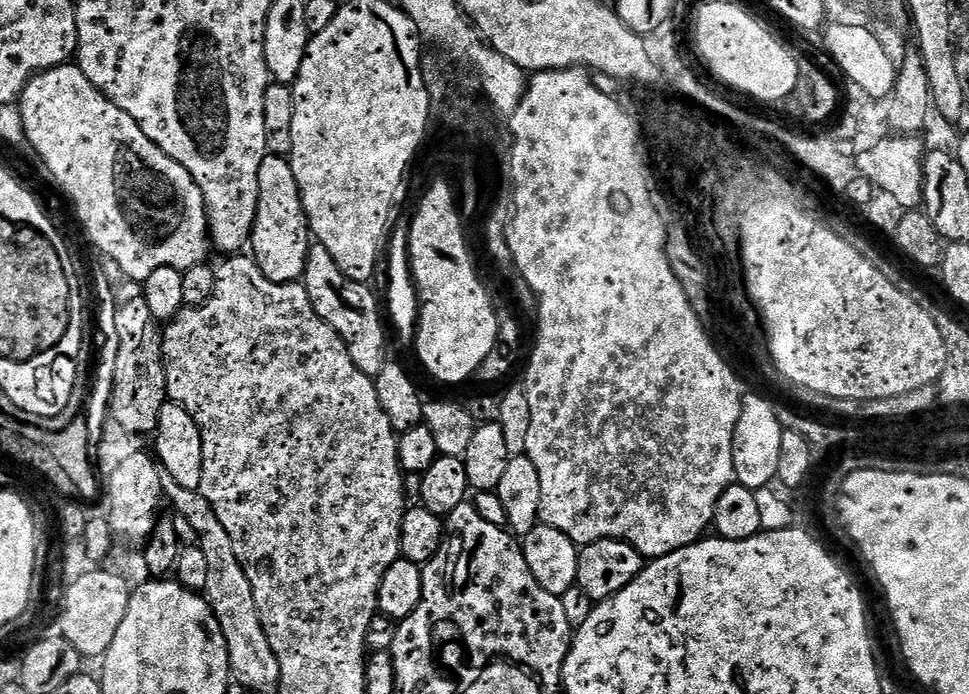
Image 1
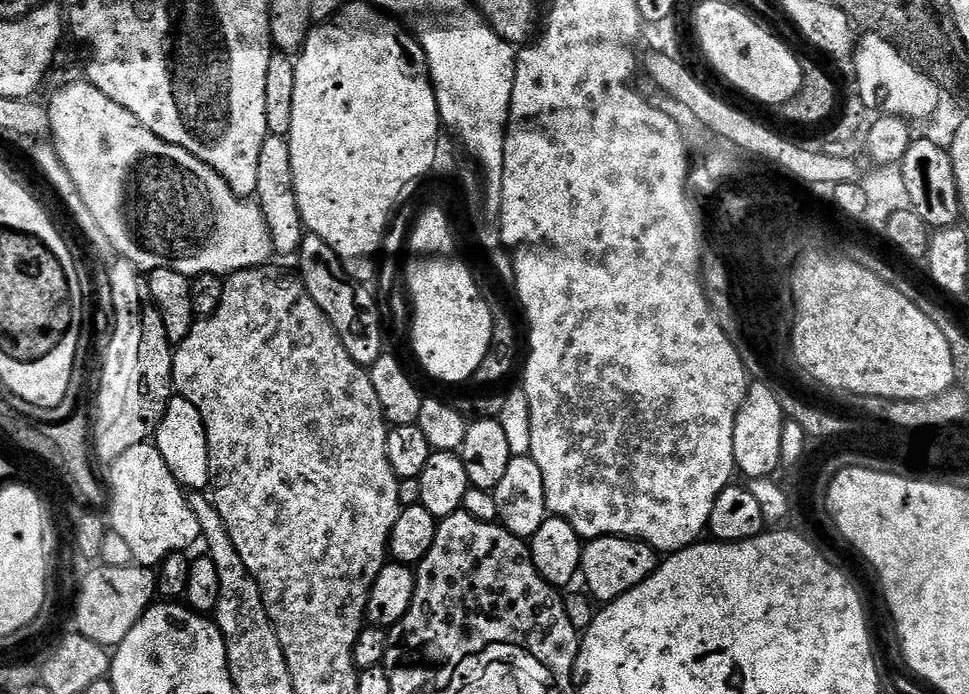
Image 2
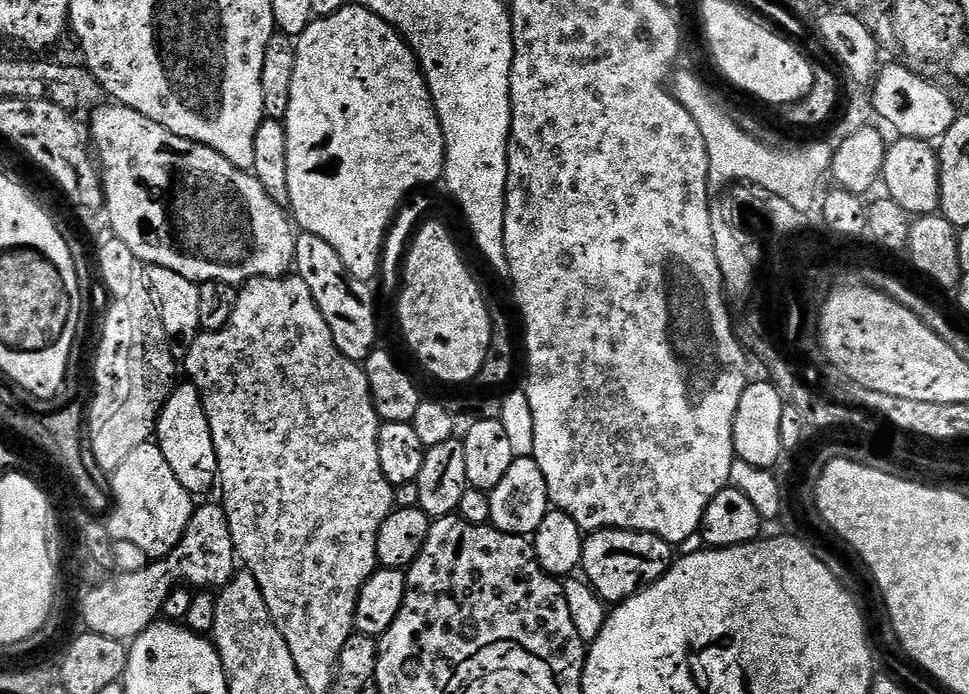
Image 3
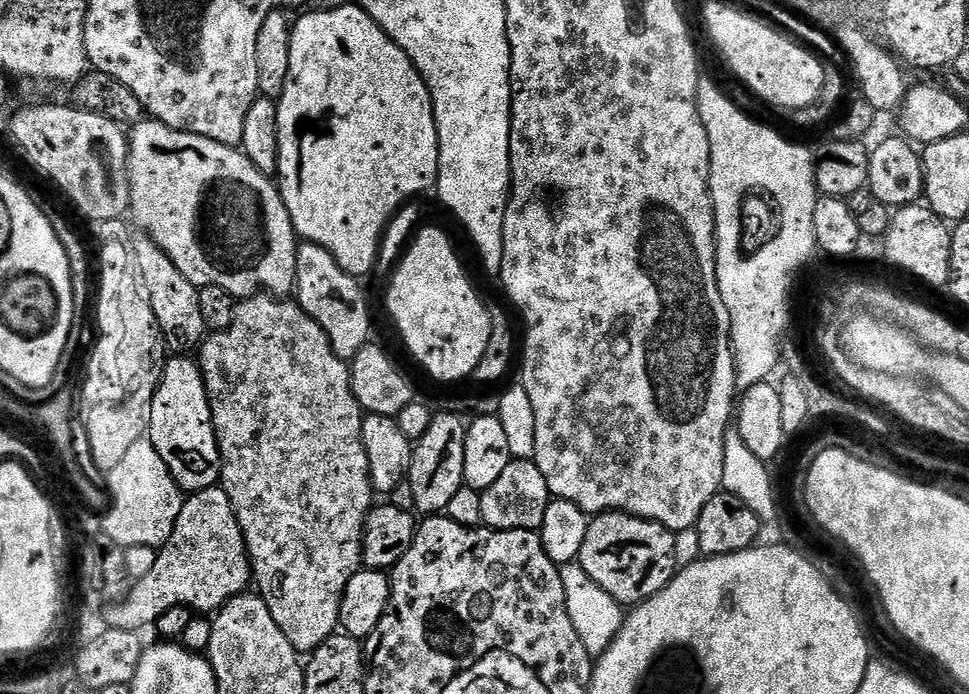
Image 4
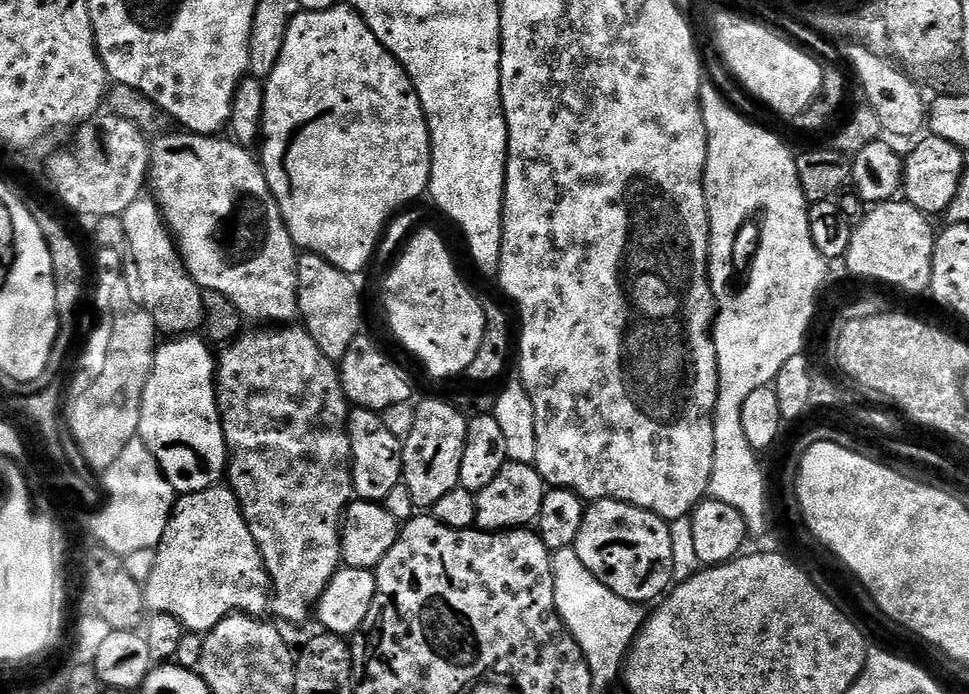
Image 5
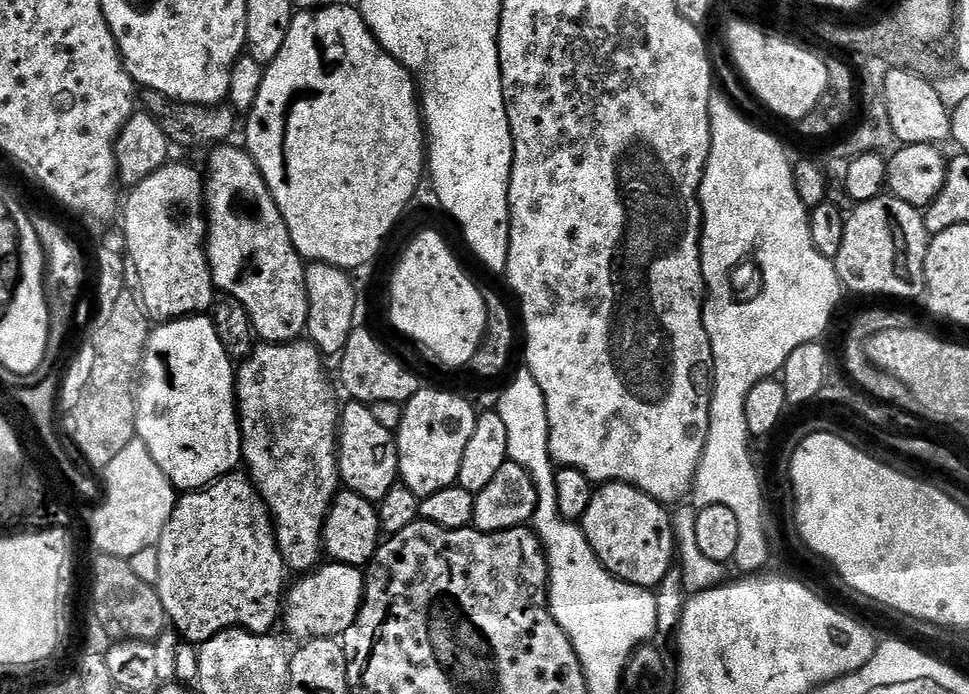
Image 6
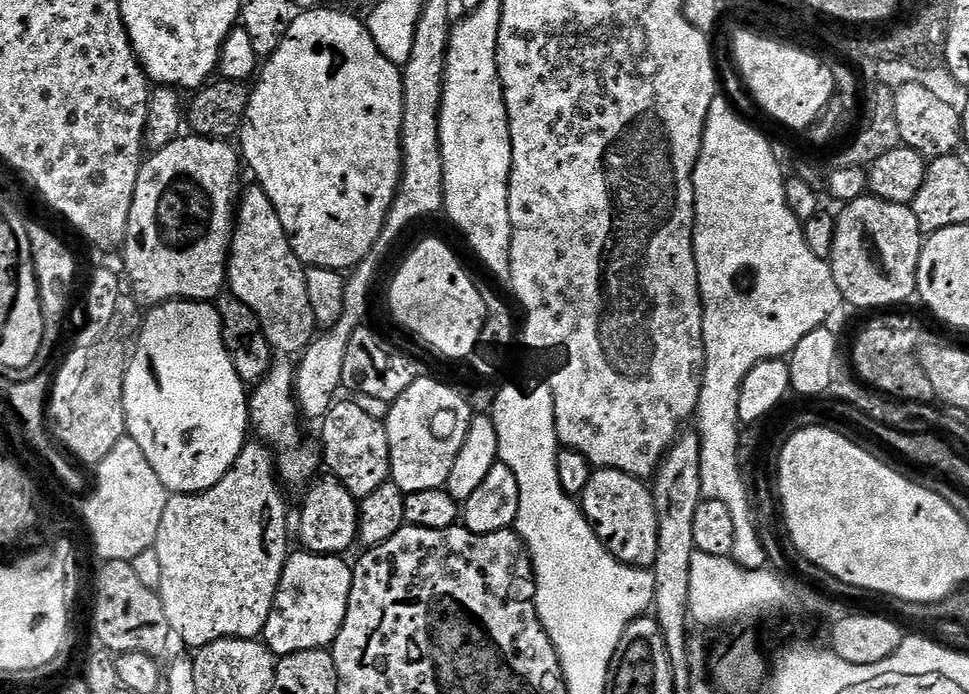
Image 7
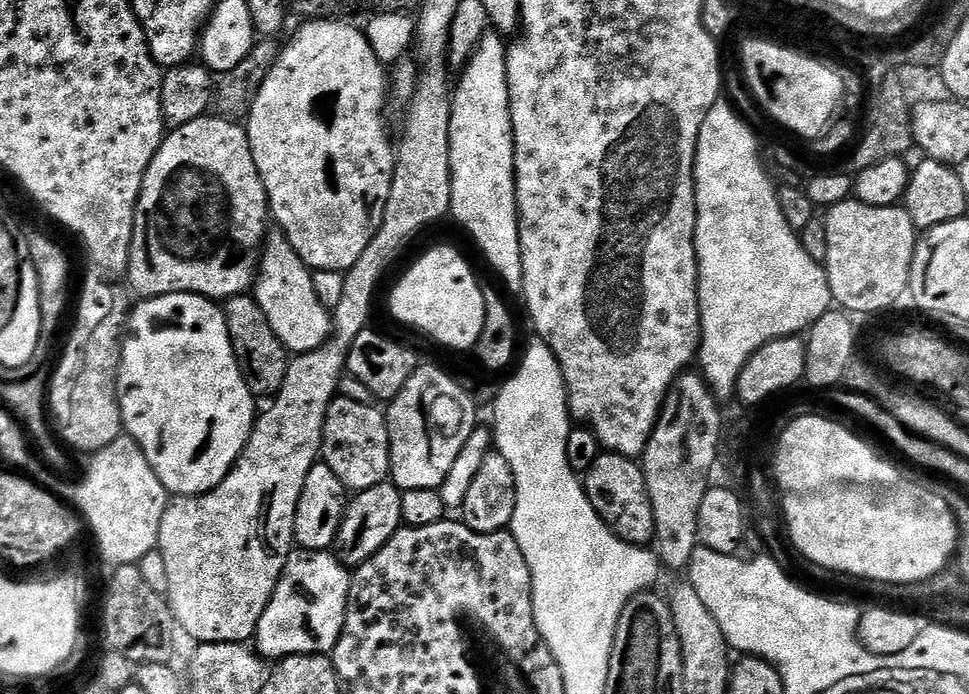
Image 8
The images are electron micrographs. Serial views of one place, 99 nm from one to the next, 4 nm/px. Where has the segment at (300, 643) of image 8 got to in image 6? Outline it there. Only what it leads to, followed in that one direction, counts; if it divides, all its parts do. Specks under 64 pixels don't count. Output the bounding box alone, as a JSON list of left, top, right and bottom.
[282,562,365,641]

